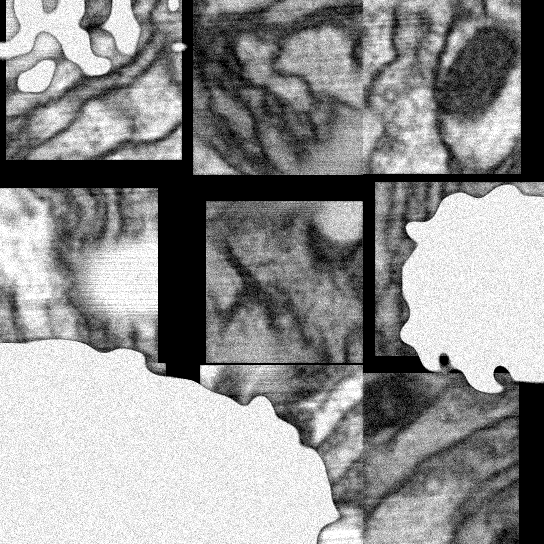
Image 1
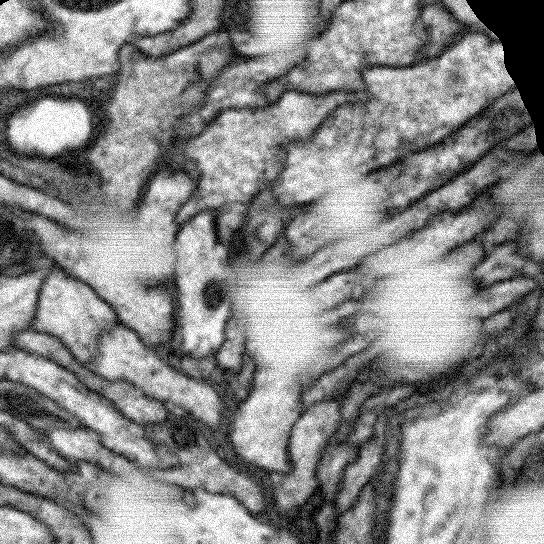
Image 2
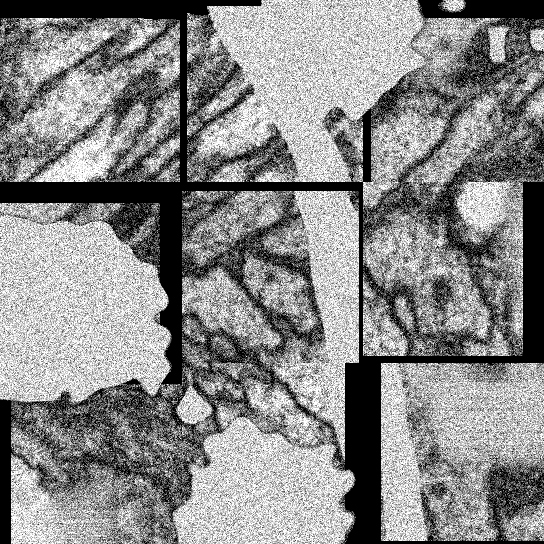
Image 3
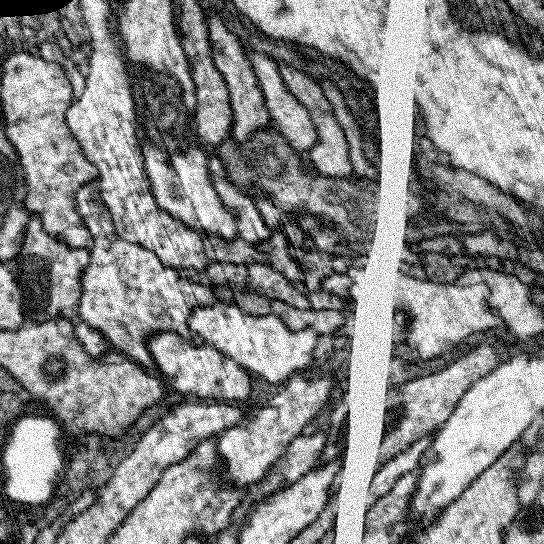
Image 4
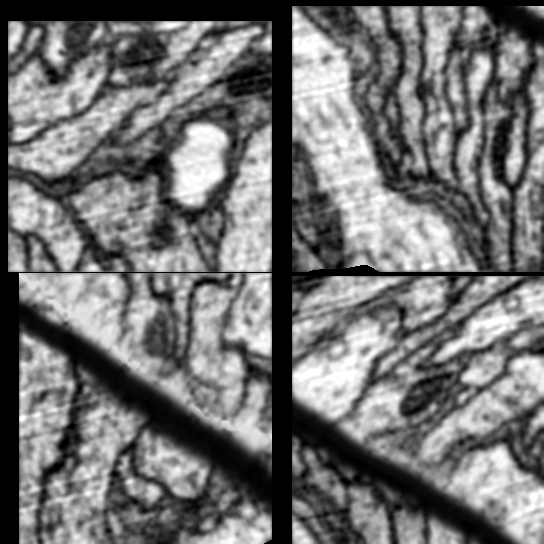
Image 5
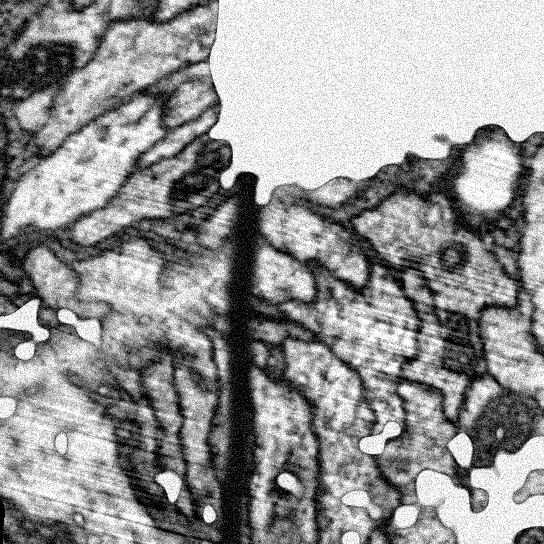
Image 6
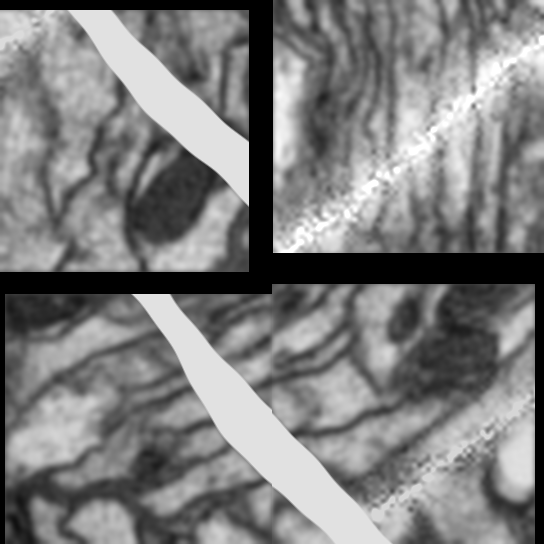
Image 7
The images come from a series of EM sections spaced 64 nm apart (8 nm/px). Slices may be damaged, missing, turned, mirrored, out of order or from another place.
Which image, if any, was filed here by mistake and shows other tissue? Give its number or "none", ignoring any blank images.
none

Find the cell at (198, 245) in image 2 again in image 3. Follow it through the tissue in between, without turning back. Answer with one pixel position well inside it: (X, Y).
(221, 304)

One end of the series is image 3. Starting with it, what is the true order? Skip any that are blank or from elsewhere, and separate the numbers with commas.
3, 4, 6, 5, 1, 7, 2

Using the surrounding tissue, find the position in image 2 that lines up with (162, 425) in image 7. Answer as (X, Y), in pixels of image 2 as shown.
(144, 445)

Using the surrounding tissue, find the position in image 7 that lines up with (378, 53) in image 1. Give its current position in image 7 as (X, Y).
(74, 168)

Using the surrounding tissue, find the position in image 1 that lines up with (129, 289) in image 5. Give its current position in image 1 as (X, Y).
(281, 335)

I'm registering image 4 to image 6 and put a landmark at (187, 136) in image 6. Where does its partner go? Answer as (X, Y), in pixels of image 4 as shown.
(403, 458)

